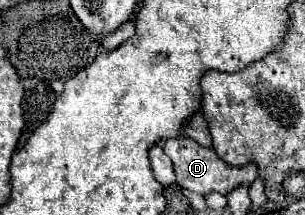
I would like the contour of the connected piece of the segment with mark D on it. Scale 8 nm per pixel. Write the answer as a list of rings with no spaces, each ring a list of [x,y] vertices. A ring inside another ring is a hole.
[[[187,136],[165,140],[163,150],[173,162],[173,168],[175,168],[175,174],[177,174],[177,184],[181,188],[197,192],[201,196],[207,196],[211,192],[219,192],[219,194],[227,196],[229,192],[233,192],[241,184],[251,186],[255,182],[255,178],[257,178],[257,166],[255,164],[247,164],[243,168],[227,166],[227,164],[223,164],[221,158],[217,158],[213,148],[203,148],[203,146],[199,146],[195,140],[187,138]]]

